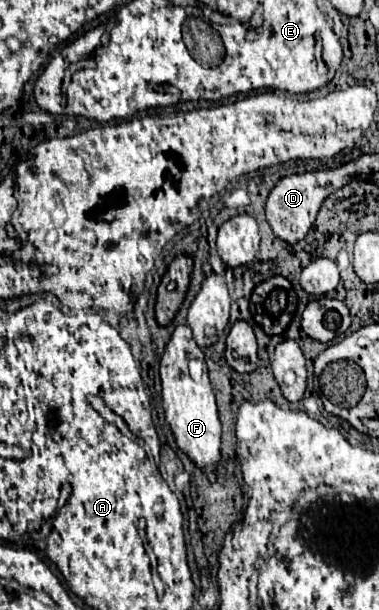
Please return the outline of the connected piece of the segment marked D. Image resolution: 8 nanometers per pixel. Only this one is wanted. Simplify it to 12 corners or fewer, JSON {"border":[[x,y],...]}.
{"border":[[353,161],[281,177],[267,197],[275,235],[307,235],[327,195],[353,179]]}

